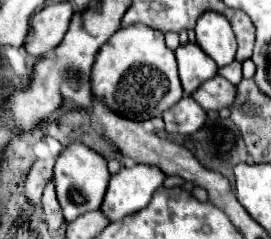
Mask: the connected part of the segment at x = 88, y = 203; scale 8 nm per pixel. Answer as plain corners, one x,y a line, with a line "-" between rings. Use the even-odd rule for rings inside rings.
80,142
64,146
56,160
56,166
54,166
54,186
56,186
58,202
62,206
66,222
76,220
78,216
82,216
90,210
98,210
104,200
108,180
110,180
110,172
108,172
106,156
102,156
100,152
88,148

